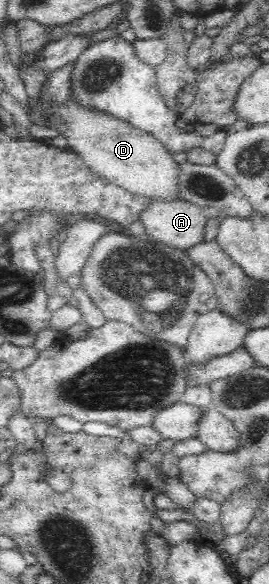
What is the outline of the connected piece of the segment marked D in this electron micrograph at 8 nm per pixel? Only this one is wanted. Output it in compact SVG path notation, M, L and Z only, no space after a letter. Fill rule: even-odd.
M72 101L69 108L57 106L52 114L67 120L69 124L59 133L67 139L67 149L77 153L94 175L107 179L132 195L164 201L184 200L178 192L180 163L149 133L105 113L80 108Z

